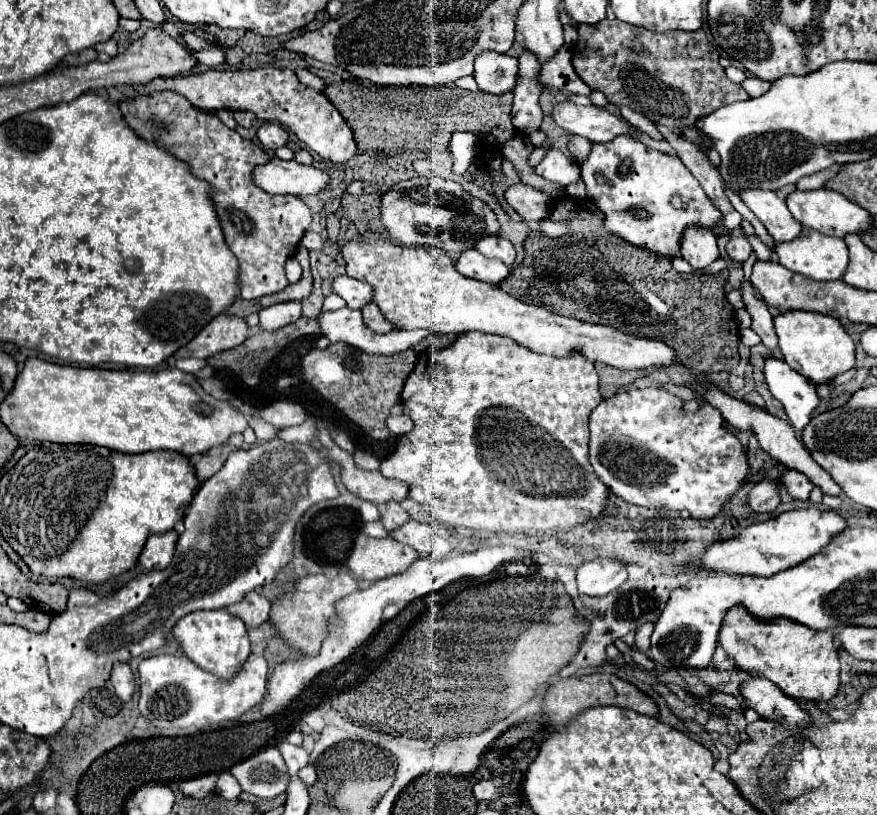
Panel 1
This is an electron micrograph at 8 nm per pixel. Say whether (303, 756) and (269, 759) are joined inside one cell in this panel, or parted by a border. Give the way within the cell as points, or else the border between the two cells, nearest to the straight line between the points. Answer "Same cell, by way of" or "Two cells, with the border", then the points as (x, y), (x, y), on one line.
Two cells, with the border (275, 744), (276, 748), (280, 751), (281, 757), (285, 760), (288, 772), (292, 778)

